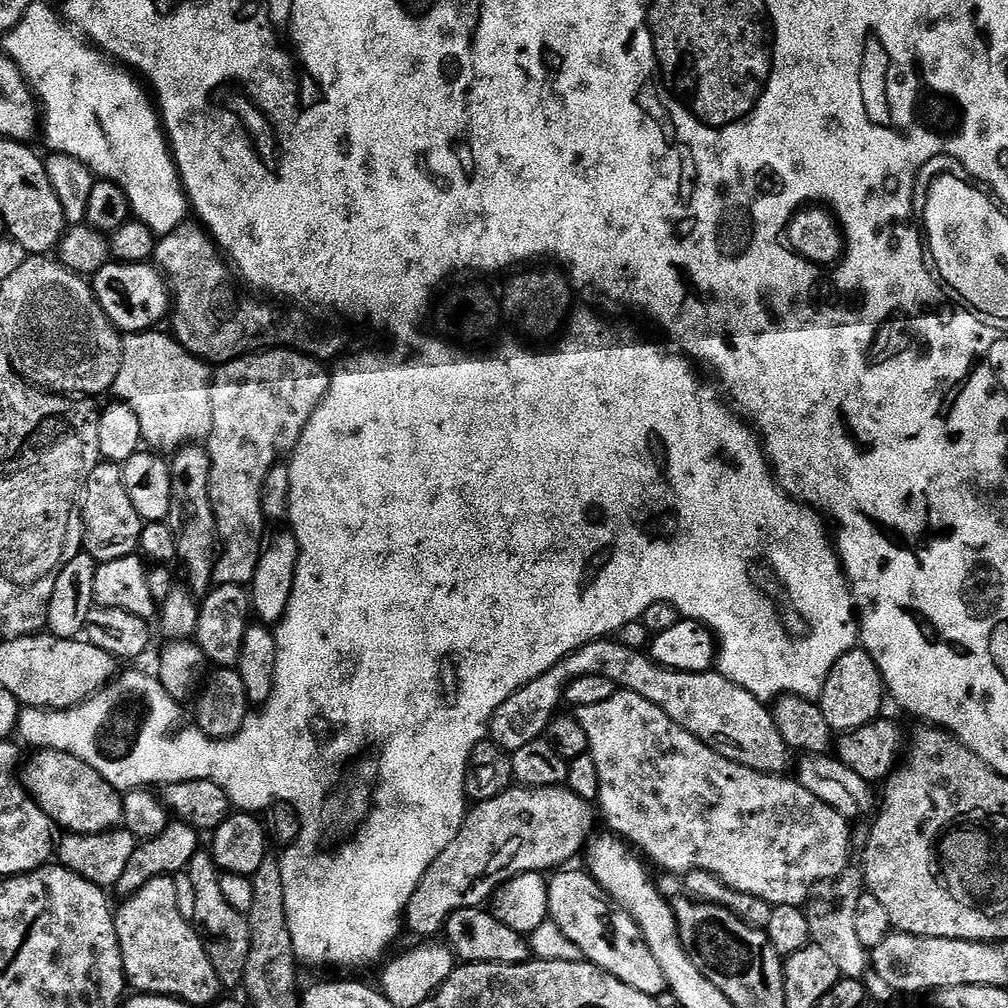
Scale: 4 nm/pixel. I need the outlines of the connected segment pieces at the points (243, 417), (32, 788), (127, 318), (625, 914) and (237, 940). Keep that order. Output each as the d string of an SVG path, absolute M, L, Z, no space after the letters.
M274 348L231 360L219 365L211 373L210 402L214 422L206 441L208 457L212 463L210 482L213 489L218 490L219 519L228 520L228 529L225 532L223 529L222 532L222 547L218 552L216 569L212 571L216 584L251 585L260 553L266 544L266 521L262 510L264 479L281 459L280 452L288 454L296 447L302 438L302 430L306 430L306 422L310 422L322 398L326 398L332 378L329 369L324 368L327 367L313 356L304 356L301 352L293 352L291 348Z
M41 749L33 756L22 772L25 788L59 829L68 834L98 834L112 831L123 821L123 797L98 770L64 751Z
M109 262L106 266L102 266L102 270L98 270L96 276L91 277L92 293L96 295L98 306L102 306L102 310L106 314L106 318L110 318L110 322L116 327L117 332L127 334L127 332L148 332L155 324L165 323L166 317L169 315L172 306L172 296L168 282L164 278L164 273L151 263L146 264L117 264Z
M568 870L557 871L548 880L548 915L558 930L562 930L565 938L578 946L580 956L587 963L598 965L642 994L663 997L668 979L658 964L658 958L654 958L650 946L646 946L632 915L608 896L606 890L602 890L602 886L598 886L587 871L564 871Z
M201 850L194 854L194 858L188 863L186 873L190 881L194 882L196 897L192 923L206 946L206 954L220 976L221 985L239 985L243 981L250 958L252 931L248 925L248 917L245 913L234 910L230 902L226 902L220 885L221 873L207 851Z

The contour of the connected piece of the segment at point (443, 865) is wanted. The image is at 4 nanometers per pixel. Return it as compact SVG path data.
M513 786L507 788L498 798L479 801L465 815L464 825L460 828L460 833L452 839L450 846L446 846L446 850L442 850L442 854L438 854L438 858L432 860L422 882L418 882L418 890L414 890L414 894L408 903L407 931L409 928L414 935L420 936L416 938L435 937L432 935L435 932L437 935L443 929L450 914L454 914L463 908L481 907L495 893L497 888L503 886L518 873L548 874L567 865L564 864L567 860L574 859L579 852L581 855L582 849L593 835L592 812L594 816L593 805L572 792L567 786L558 788Z

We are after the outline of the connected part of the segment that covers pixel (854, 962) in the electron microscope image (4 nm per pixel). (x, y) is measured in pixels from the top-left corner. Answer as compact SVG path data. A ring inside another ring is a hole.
M855 870L843 872L824 890L824 900L812 898L806 905L812 943L826 950L826 955L832 959L834 966L838 966L841 977L863 981L866 977L864 975L869 975L870 972L870 952L862 946L854 926L854 909L858 906L858 898L862 895L861 873Z

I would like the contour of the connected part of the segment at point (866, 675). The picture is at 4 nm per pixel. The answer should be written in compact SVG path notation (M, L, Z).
M862 646L850 649L830 670L818 697L818 703L826 722L830 722L833 733L843 734L865 727L867 723L881 719L886 701L884 679L878 670L878 662Z

